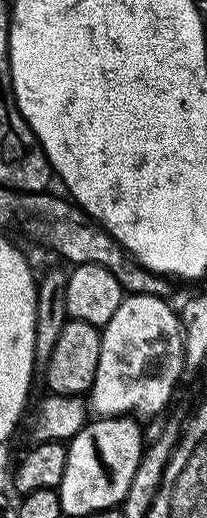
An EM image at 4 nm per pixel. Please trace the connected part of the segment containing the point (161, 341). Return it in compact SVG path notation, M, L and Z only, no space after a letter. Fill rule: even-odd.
M129 294L101 328L99 370L87 393L87 403L98 417L153 416L169 404L181 374L186 371L180 315L163 296Z

